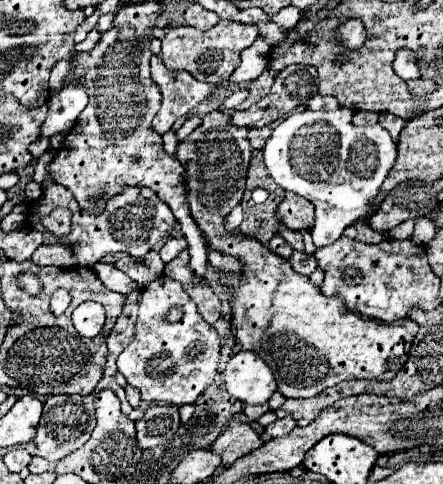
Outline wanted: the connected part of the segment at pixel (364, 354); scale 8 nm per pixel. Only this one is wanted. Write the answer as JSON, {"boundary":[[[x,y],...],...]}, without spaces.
{"boundary":[[[218,110],[206,114],[202,118],[202,124],[186,140],[178,144],[178,152],[176,152],[176,158],[180,158],[180,164],[184,164],[186,168],[184,184],[188,188],[186,198],[190,204],[192,218],[196,220],[198,228],[206,236],[208,246],[226,256],[234,256],[240,262],[240,272],[216,270],[220,274],[218,282],[226,290],[228,302],[232,306],[230,322],[234,326],[238,348],[240,350],[254,348],[264,358],[264,362],[272,368],[276,376],[280,394],[286,398],[312,398],[330,386],[336,386],[344,380],[354,380],[354,378],[392,380],[408,360],[408,350],[418,332],[416,322],[412,322],[410,318],[404,318],[400,322],[386,324],[378,320],[360,318],[360,314],[354,314],[354,312],[346,312],[342,298],[336,298],[336,296],[326,298],[316,286],[310,284],[306,276],[296,274],[288,260],[280,258],[278,254],[272,254],[272,250],[266,244],[258,242],[256,238],[226,230],[224,220],[230,214],[230,210],[240,204],[244,194],[244,180],[246,180],[250,154],[252,154],[252,148],[246,138],[246,128],[238,128],[230,124],[228,114]]]}

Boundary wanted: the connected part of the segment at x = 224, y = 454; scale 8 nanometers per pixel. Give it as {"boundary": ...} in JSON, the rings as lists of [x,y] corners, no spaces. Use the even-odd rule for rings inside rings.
{"boundary":[[[230,422],[230,426],[214,440],[212,450],[222,458],[222,466],[232,466],[240,456],[260,448],[264,442],[256,430],[244,422]]]}

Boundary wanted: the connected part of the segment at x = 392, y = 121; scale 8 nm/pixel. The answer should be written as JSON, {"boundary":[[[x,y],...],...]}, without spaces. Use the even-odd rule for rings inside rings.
{"boundary":[[[382,112],[382,114],[380,114],[380,126],[384,126],[384,128],[392,134],[394,142],[398,140],[398,134],[400,134],[400,130],[404,128],[404,124],[406,124],[406,120],[402,120],[402,118],[398,118],[398,116],[392,116],[392,114],[388,114],[388,112]]]}

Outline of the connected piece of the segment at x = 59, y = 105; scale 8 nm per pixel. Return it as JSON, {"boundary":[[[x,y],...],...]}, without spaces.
{"boundary":[[[78,78],[70,80],[60,90],[60,94],[66,94],[66,96],[52,96],[48,100],[48,115],[40,132],[42,137],[50,138],[56,132],[67,133],[84,110],[82,102],[88,102],[86,88]]]}

